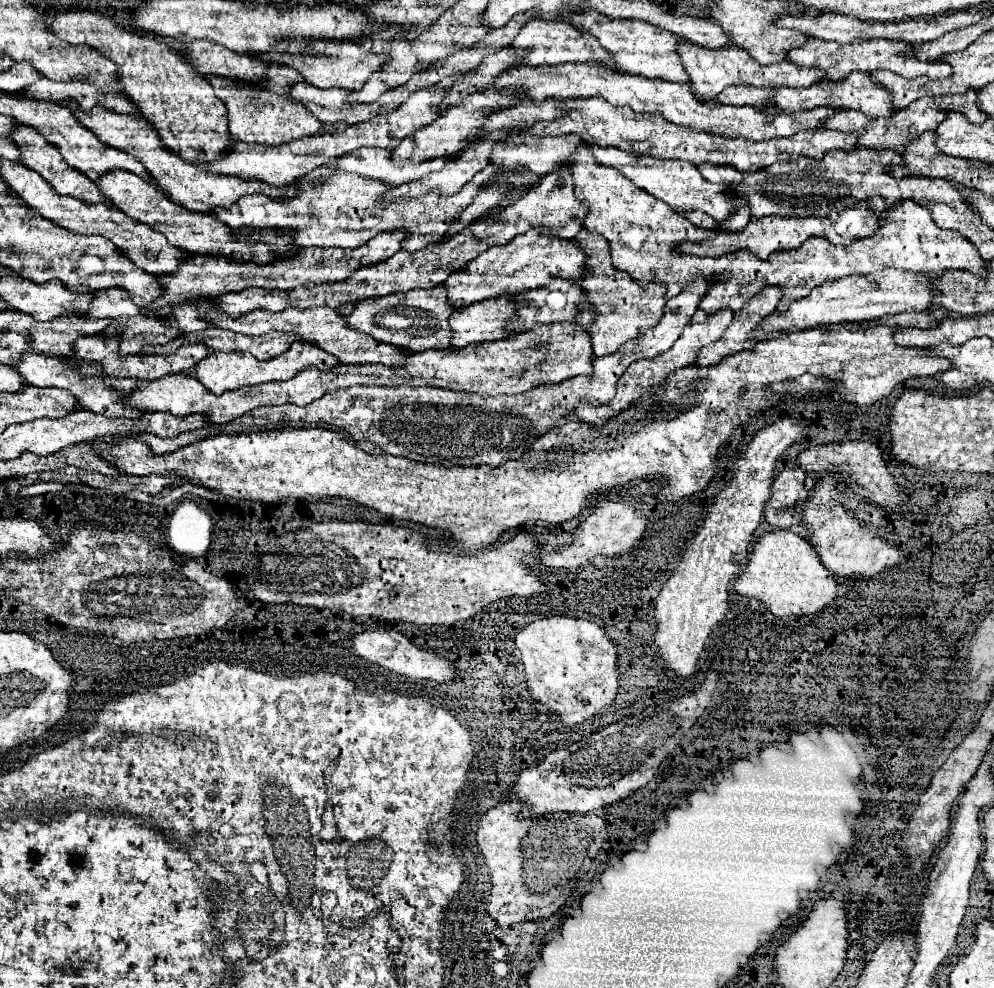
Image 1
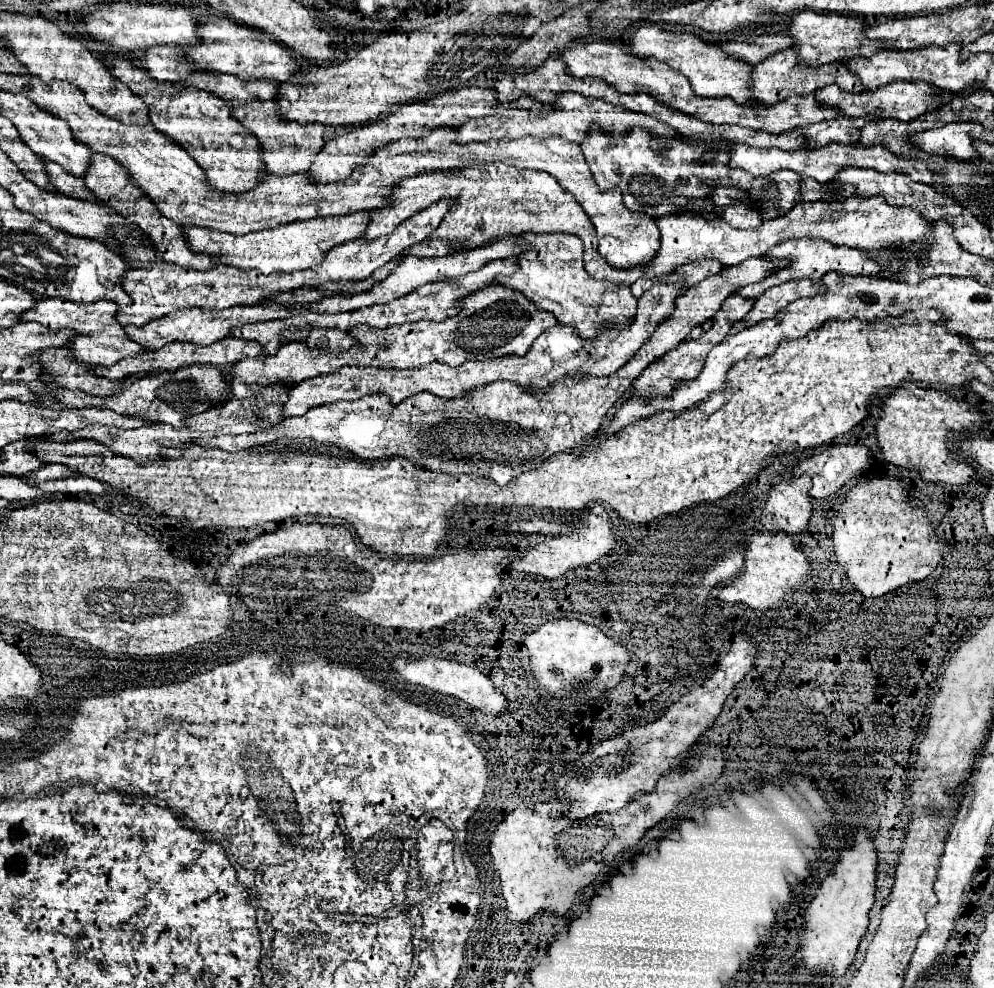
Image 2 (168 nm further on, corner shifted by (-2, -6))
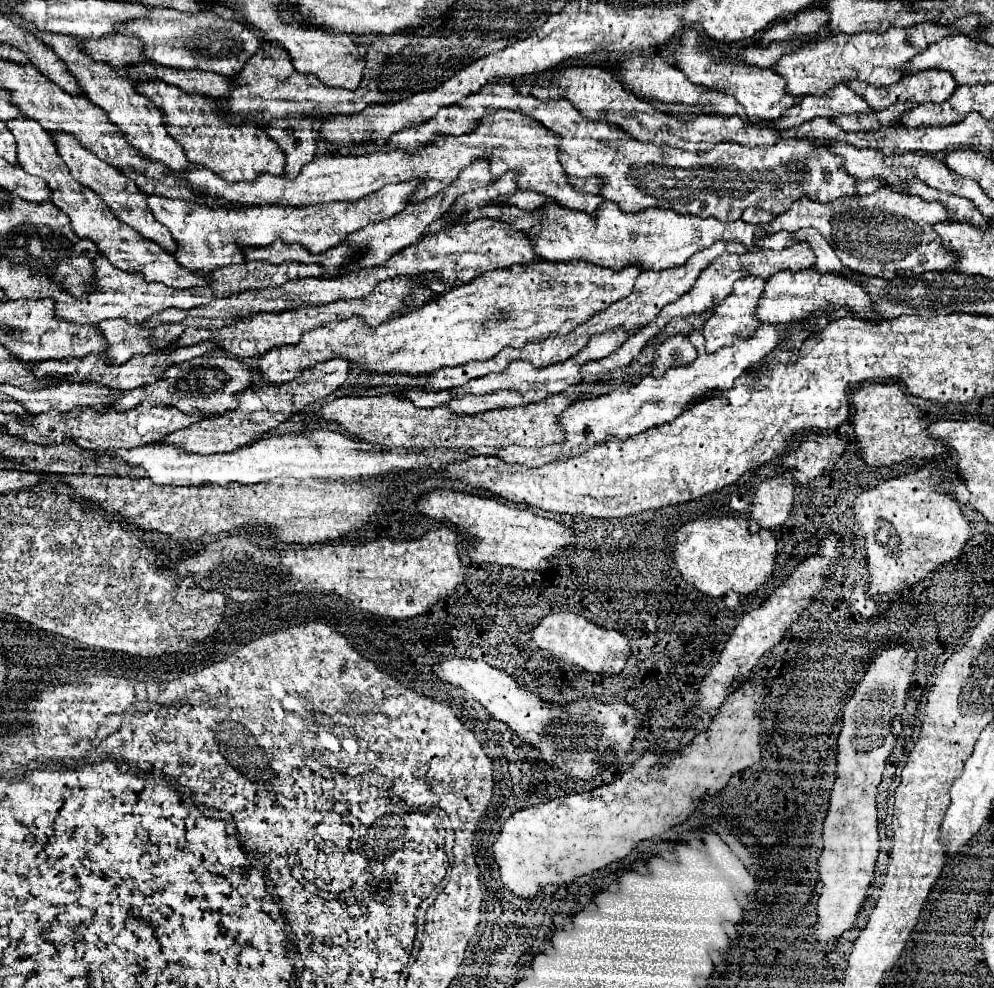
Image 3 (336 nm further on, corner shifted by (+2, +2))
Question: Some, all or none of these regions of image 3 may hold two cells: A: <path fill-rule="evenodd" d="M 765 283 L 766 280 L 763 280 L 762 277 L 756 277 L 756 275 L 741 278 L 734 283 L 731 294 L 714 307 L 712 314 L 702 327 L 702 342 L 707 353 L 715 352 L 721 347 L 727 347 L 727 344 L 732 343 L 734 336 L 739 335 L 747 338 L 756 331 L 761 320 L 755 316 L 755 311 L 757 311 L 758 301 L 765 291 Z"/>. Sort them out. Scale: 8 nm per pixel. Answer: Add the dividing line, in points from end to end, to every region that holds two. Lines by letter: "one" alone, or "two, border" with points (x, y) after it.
A: one

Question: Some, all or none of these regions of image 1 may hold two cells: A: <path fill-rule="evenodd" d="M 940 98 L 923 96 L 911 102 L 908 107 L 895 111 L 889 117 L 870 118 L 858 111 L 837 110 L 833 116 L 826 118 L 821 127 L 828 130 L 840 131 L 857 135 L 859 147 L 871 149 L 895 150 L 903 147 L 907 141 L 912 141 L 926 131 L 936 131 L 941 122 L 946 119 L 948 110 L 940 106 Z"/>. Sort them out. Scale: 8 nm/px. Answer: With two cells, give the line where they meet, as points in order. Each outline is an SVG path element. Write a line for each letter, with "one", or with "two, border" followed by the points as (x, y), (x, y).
A: one

